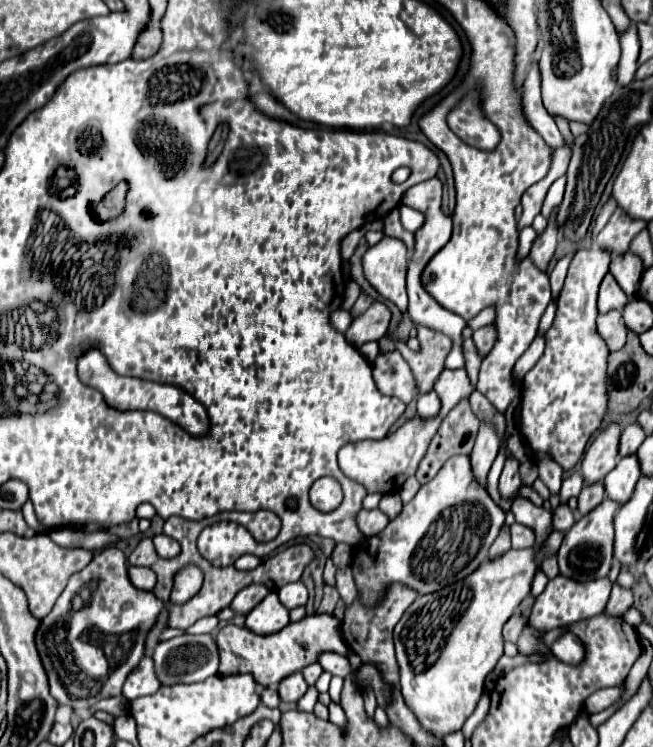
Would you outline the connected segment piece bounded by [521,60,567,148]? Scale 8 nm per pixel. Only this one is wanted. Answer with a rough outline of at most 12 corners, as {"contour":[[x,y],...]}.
{"contour":[[534,60],[523,84],[527,120],[553,148],[565,146],[555,120],[541,102]]}

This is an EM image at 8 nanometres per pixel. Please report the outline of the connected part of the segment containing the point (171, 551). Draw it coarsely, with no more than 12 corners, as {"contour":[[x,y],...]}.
{"contour":[[165,534],[153,538],[161,558],[175,558],[181,550],[173,538]]}

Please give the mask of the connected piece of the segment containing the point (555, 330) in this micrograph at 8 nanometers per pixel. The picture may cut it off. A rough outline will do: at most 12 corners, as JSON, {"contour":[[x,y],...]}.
{"contour":[[611,254],[573,256],[521,386],[535,460],[581,460],[609,408],[595,326]]}

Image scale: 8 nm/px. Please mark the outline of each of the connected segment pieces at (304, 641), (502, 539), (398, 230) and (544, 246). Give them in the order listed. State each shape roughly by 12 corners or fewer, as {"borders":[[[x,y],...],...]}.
{"borders":[[[305,616],[259,636],[227,624],[219,674],[249,672],[261,686],[349,656],[341,622]],[[509,526],[501,528],[501,534],[489,550],[489,558],[507,554],[511,550]],[[391,210],[385,220],[385,234],[399,238],[413,248],[413,234],[399,222],[399,210]],[[549,226],[533,242],[531,262],[539,270],[547,270],[557,248],[557,228]]]}

